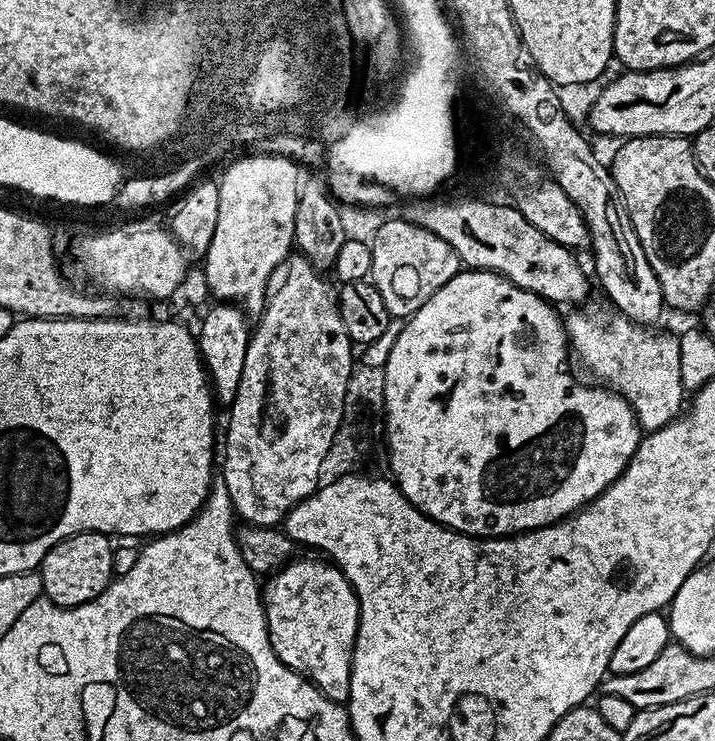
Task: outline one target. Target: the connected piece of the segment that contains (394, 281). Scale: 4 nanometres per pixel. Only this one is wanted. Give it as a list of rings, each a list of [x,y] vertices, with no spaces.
[[[403,218],[385,219],[377,232],[373,234],[372,246],[372,284],[378,286],[378,294],[382,294],[382,302],[386,302],[389,317],[407,318],[412,316],[450,278],[461,271],[462,265],[458,254],[438,234],[420,228]]]

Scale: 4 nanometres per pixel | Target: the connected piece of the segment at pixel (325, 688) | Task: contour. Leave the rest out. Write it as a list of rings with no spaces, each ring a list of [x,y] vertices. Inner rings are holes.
[[[324,558],[300,559],[289,560],[279,572],[267,577],[268,585],[263,585],[264,617],[268,623],[270,646],[285,666],[294,669],[299,676],[316,685],[322,695],[337,702],[344,702],[350,694],[352,651],[360,625],[360,603],[352,584],[335,564]]]

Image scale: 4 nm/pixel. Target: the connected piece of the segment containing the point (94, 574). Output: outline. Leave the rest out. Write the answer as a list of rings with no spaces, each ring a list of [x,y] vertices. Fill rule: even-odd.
[[[79,532],[58,542],[44,556],[39,566],[44,596],[63,608],[73,608],[100,596],[114,579],[112,554],[114,544],[105,533]],[[109,540],[109,541],[108,541]]]

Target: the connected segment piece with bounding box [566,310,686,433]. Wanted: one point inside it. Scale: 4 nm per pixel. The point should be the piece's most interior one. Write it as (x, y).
(641, 364)

